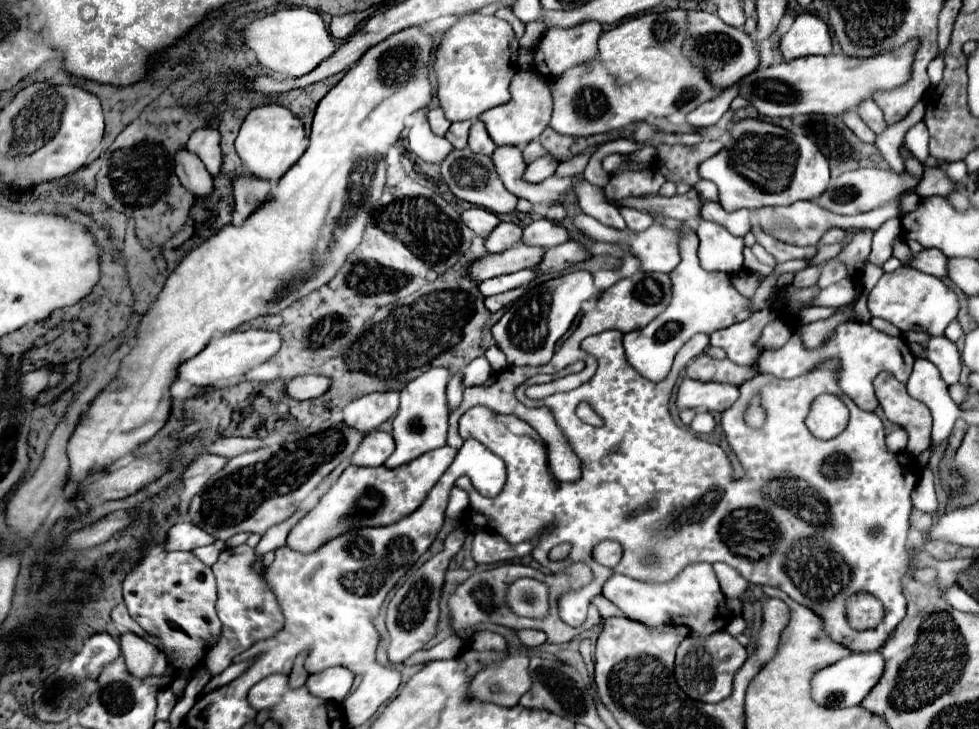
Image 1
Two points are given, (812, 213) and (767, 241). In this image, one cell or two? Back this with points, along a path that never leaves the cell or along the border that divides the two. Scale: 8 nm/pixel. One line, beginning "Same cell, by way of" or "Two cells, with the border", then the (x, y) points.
Two cells, with the border (758, 226), (766, 234), (773, 236), (776, 240), (780, 240), (780, 242), (801, 247), (817, 246)

